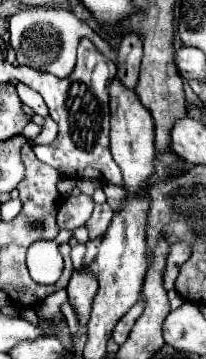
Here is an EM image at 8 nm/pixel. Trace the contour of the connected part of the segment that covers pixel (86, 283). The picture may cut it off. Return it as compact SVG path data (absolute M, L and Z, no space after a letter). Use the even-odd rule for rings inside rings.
M84 267L80 271L72 273L72 279L68 283L68 301L74 307L74 311L78 313L78 319L82 325L88 323L88 315L90 315L90 303L96 295L96 279L94 275L88 275L84 271Z

